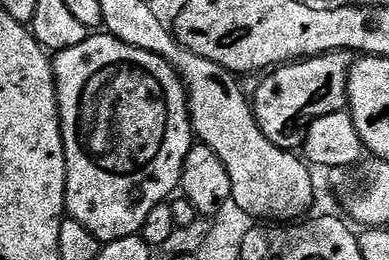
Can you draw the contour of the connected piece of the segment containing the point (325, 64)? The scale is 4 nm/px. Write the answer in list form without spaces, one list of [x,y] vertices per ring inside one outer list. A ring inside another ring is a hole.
[[[333,51],[273,68],[265,76],[267,79],[252,93],[252,104],[255,119],[272,145],[284,151],[297,152],[305,144],[306,132],[312,121],[328,117],[328,113],[336,113],[347,106],[351,62],[351,52]]]

